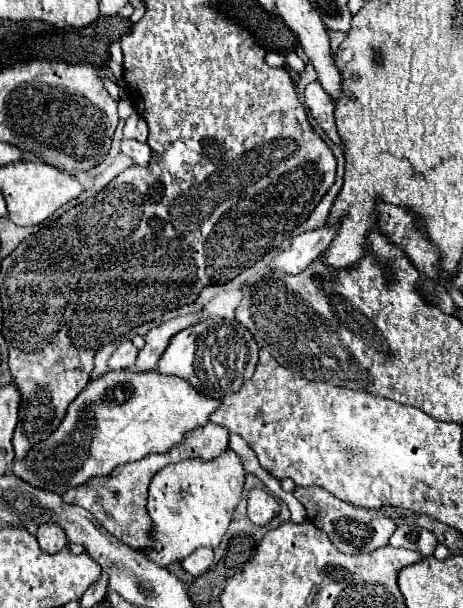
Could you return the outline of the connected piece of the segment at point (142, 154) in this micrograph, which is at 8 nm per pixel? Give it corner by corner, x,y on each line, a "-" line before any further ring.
122,139
122,153
128,155
136,165
146,167
152,159
152,151
146,143
140,141
132,141
132,139

